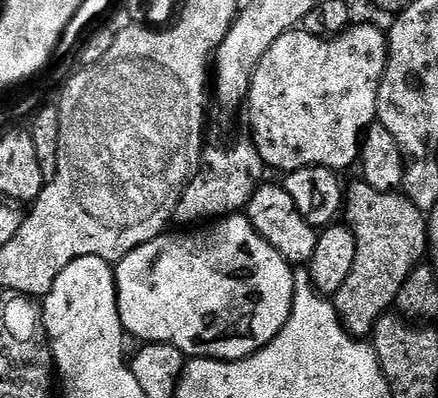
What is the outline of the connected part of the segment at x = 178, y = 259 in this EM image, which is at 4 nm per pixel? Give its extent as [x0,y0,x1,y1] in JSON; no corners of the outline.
[115,214,297,359]

